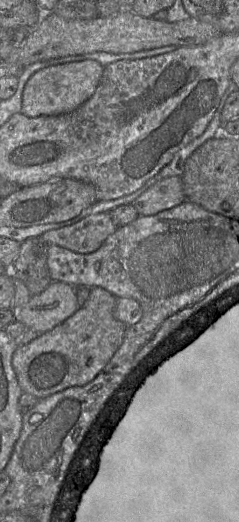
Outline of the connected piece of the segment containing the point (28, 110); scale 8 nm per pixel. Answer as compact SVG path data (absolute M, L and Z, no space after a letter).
M83 60L38 70L28 79L23 89L21 113L27 117L59 116L76 110L95 92L103 69L97 61Z

